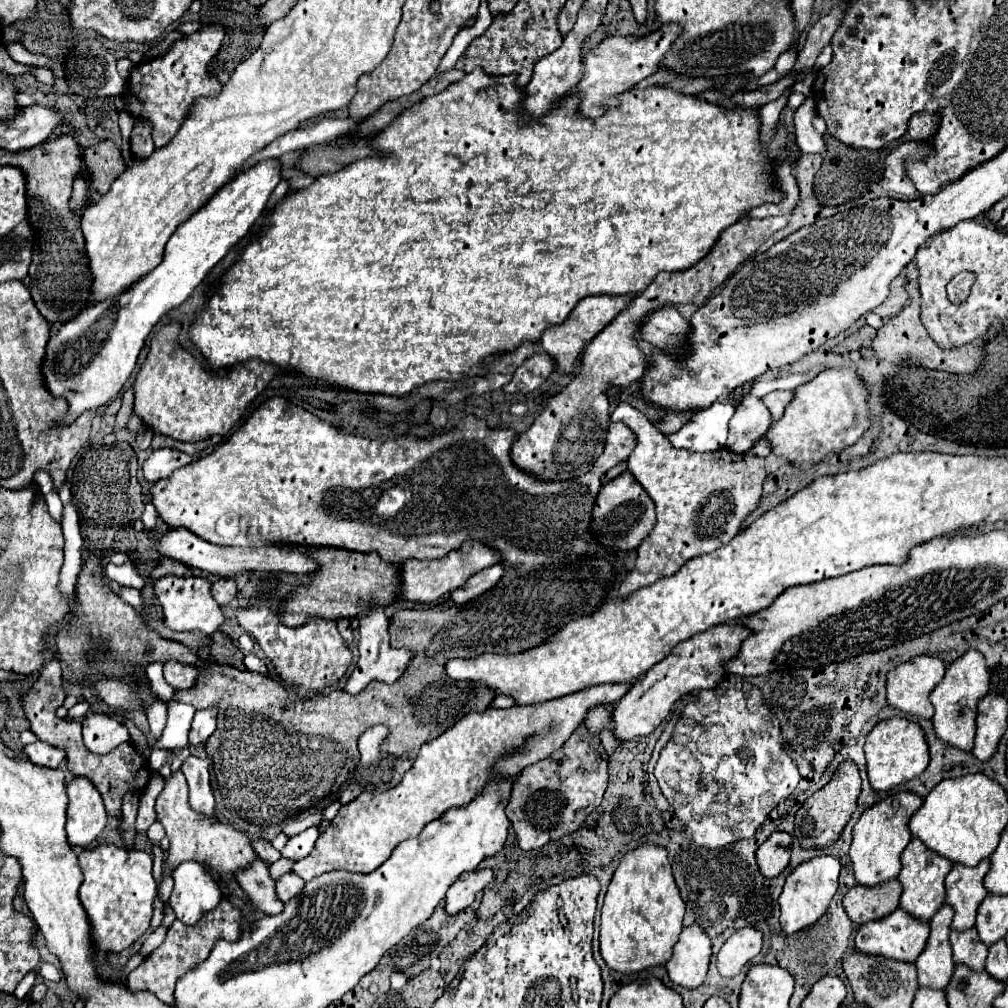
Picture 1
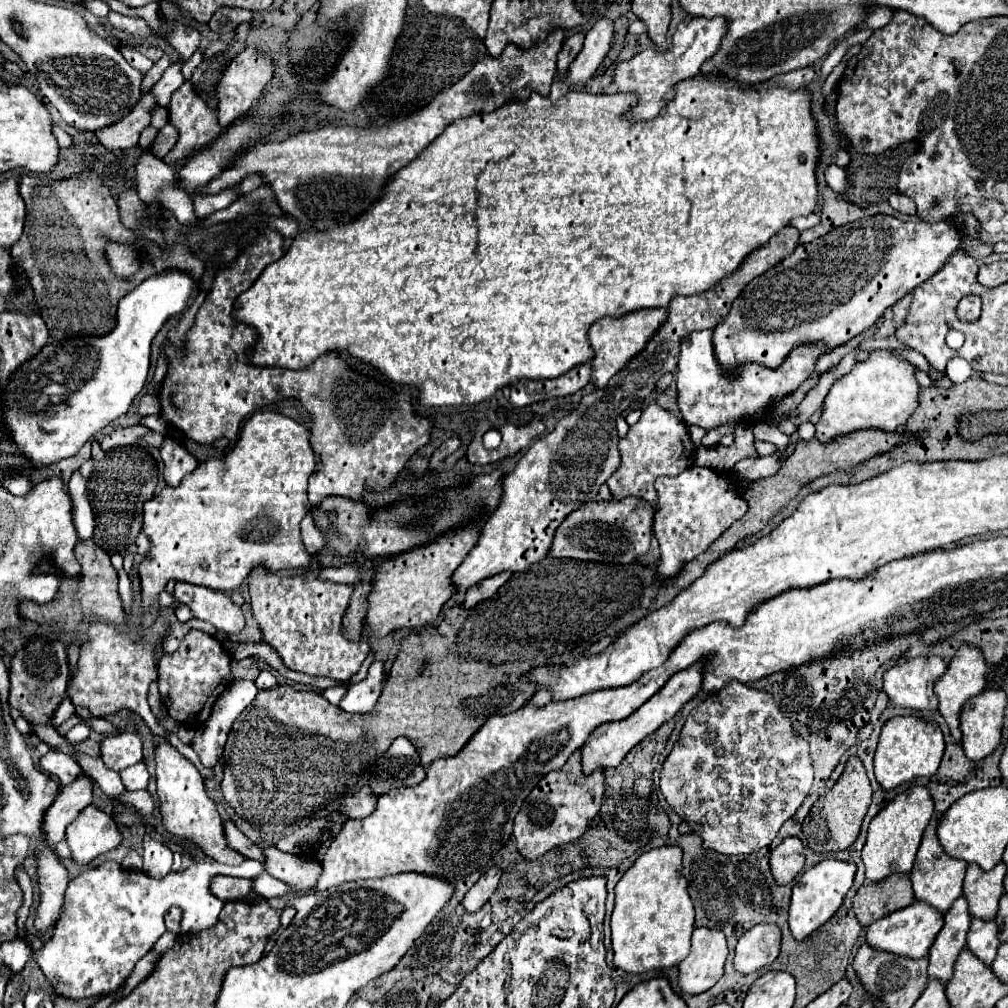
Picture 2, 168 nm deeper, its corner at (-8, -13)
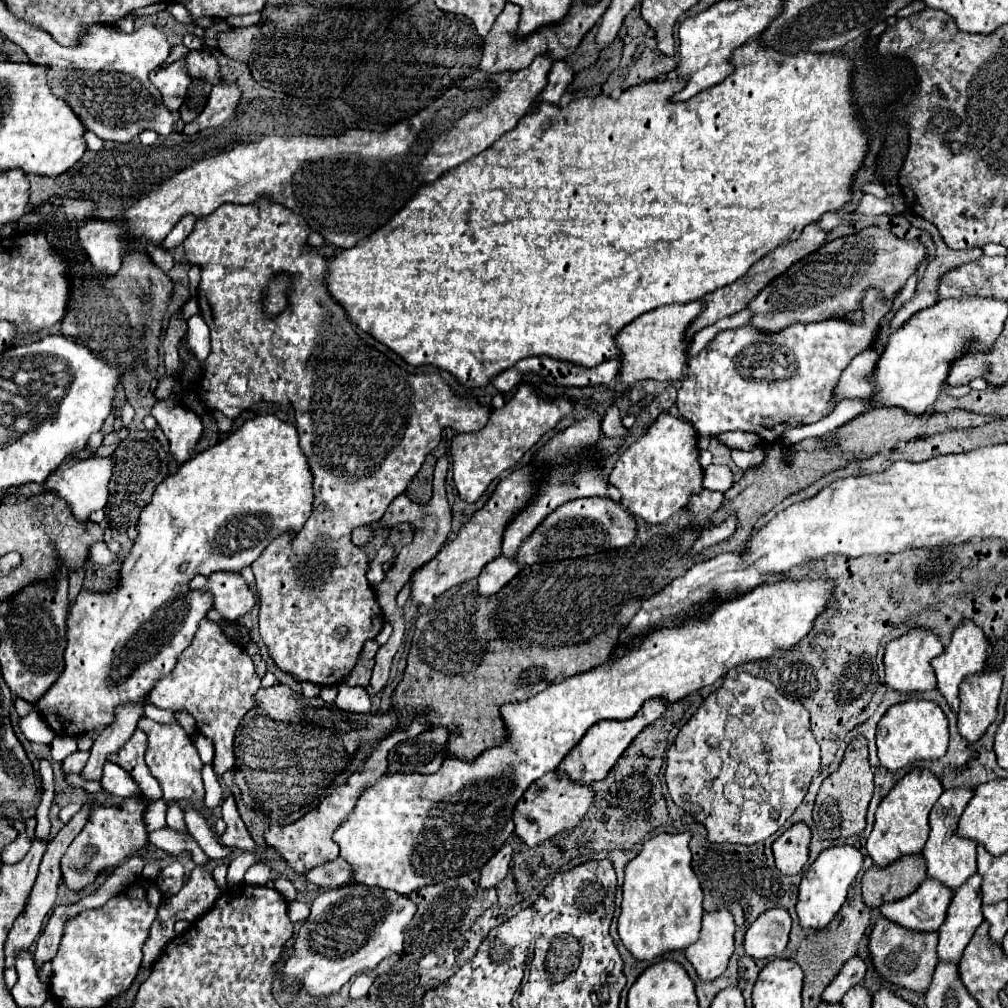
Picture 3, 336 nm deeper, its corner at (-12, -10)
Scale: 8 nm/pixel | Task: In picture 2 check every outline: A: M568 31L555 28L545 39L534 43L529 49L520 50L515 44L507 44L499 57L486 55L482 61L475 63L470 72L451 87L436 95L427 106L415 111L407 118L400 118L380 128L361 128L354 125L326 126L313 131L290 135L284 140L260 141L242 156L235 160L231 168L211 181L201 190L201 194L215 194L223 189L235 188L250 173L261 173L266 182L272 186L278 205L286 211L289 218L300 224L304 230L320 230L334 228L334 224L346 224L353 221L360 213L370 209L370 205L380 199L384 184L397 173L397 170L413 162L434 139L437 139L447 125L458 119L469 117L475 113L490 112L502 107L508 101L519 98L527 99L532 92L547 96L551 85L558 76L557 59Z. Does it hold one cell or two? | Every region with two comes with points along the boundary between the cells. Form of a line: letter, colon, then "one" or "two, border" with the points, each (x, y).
A: one

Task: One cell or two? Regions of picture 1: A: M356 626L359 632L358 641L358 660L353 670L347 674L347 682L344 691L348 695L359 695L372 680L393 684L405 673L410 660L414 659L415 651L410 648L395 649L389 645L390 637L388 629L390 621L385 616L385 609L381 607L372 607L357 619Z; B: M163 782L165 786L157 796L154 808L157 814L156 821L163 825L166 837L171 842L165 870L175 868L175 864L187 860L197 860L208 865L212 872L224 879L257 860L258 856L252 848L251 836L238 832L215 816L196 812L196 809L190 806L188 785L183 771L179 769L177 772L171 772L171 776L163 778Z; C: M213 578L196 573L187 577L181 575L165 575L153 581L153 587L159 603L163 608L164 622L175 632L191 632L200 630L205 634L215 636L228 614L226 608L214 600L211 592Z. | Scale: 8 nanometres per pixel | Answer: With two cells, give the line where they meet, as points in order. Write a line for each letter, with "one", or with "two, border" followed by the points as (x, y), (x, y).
A: one
B: one
C: one

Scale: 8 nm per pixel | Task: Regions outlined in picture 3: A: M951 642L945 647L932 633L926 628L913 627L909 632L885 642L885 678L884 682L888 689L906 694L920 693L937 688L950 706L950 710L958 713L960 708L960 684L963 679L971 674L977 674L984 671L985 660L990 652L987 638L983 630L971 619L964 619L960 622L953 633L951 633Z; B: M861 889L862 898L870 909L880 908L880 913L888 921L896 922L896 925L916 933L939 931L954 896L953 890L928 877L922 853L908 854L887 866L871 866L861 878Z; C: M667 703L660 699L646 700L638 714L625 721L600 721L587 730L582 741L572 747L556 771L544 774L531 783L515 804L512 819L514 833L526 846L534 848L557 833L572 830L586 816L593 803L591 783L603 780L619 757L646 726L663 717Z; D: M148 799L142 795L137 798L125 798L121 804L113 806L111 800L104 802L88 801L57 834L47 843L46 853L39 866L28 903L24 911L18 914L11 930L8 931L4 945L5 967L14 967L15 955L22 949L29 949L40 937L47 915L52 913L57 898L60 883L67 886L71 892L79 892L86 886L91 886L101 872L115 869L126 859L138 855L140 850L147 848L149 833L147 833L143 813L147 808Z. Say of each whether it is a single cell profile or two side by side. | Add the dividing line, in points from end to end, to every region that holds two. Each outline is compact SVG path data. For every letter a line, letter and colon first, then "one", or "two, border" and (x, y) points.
A: two, border (944, 647), (930, 662), (935, 676), (936, 687)
B: two, border (928, 877), (904, 897), (885, 902), (879, 907)
C: two, border (555, 772), (559, 775), (565, 775), (571, 781), (590, 785)
D: two, border (112, 805), (95, 804), (91, 808), (86, 822), (69, 843), (59, 860), (62, 880)

